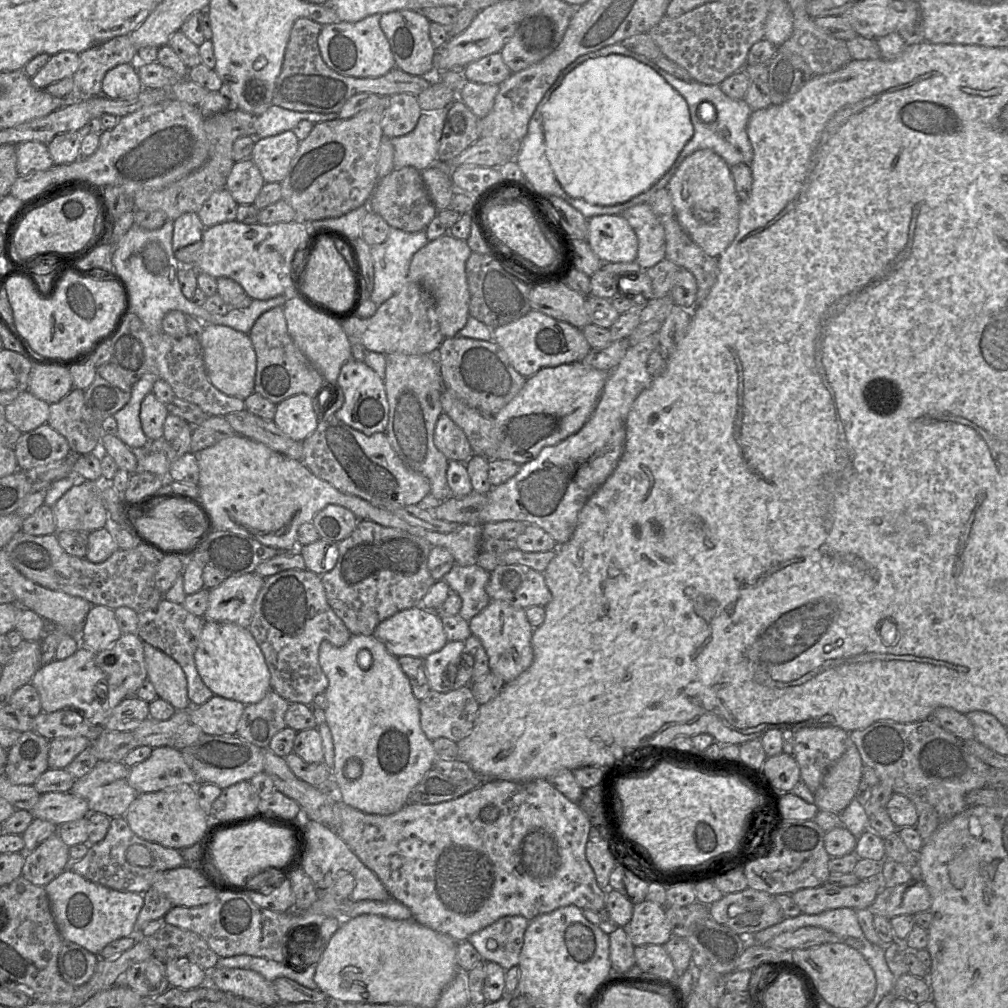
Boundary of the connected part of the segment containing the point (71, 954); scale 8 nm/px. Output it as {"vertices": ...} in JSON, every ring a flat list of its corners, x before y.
{"vertices":[[63,940,58,955,58,968,61,977,73,986,85,984,94,974,99,956,82,946]]}

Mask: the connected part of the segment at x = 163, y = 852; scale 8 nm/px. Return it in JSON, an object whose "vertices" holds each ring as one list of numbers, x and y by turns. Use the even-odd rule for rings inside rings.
{"vertices":[[119,816,111,818,105,838,96,844,89,845,87,854,78,861,71,861,68,868,96,884,122,892,138,892,143,894,152,887,159,873,183,865,185,865,185,860,179,850,164,847,158,843,149,842,138,837,131,830,126,819,123,816],[134,844,143,845,150,851,152,855,150,866,135,866,127,861,126,850]]}

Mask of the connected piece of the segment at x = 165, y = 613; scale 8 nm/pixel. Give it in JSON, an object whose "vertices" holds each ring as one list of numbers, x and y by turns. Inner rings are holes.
{"vertices":[[165,598,160,600,155,609,138,613,137,635,143,642,161,650,181,666,187,679,188,698,195,705,202,705,214,695,201,679,194,659,203,625,203,617,198,617,187,611,182,604]]}

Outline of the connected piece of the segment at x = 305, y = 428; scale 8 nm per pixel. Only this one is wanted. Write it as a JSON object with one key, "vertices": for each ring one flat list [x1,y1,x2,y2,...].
{"vertices":[[296,394,278,403,273,421,287,436,300,442,312,434,320,422,312,398,306,394]]}

